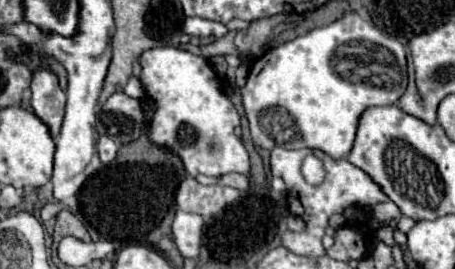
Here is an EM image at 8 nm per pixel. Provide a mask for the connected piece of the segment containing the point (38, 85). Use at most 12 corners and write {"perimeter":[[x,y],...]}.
{"perimeter":[[35,71],[31,109],[59,135],[65,93],[57,75]]}

